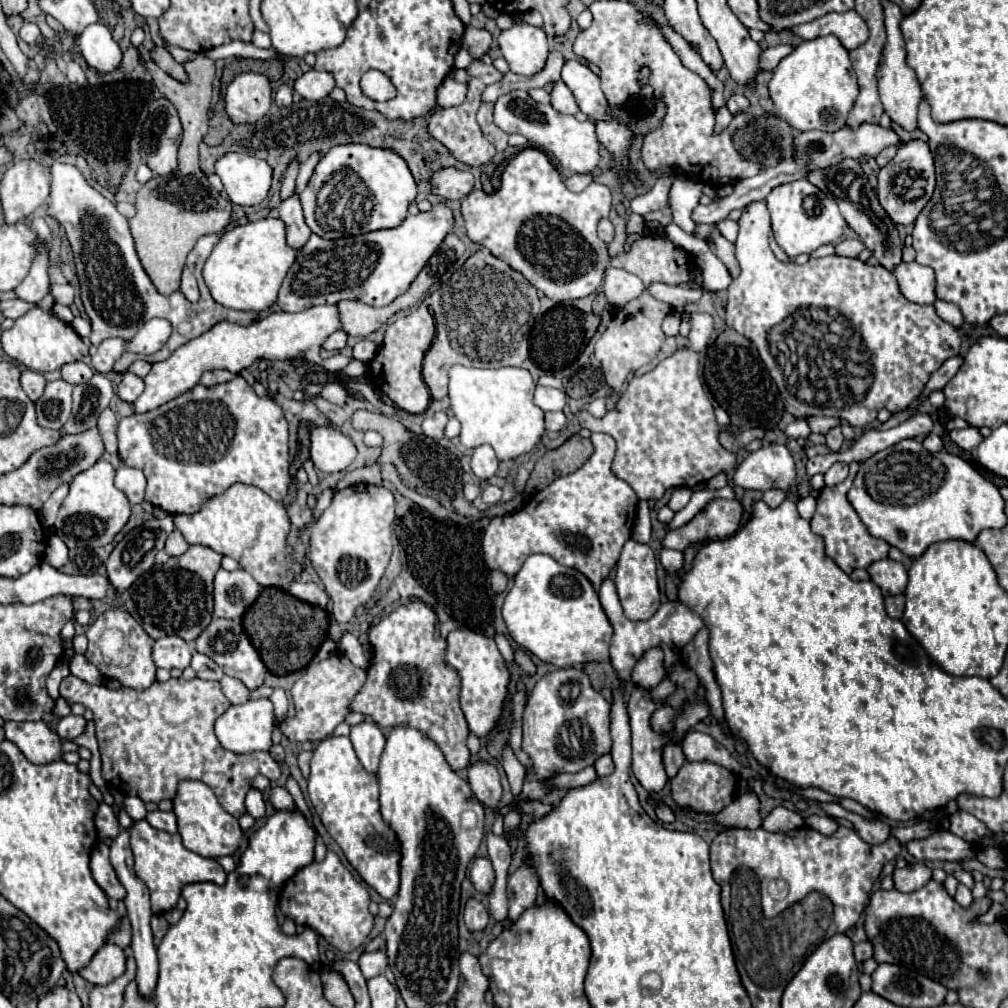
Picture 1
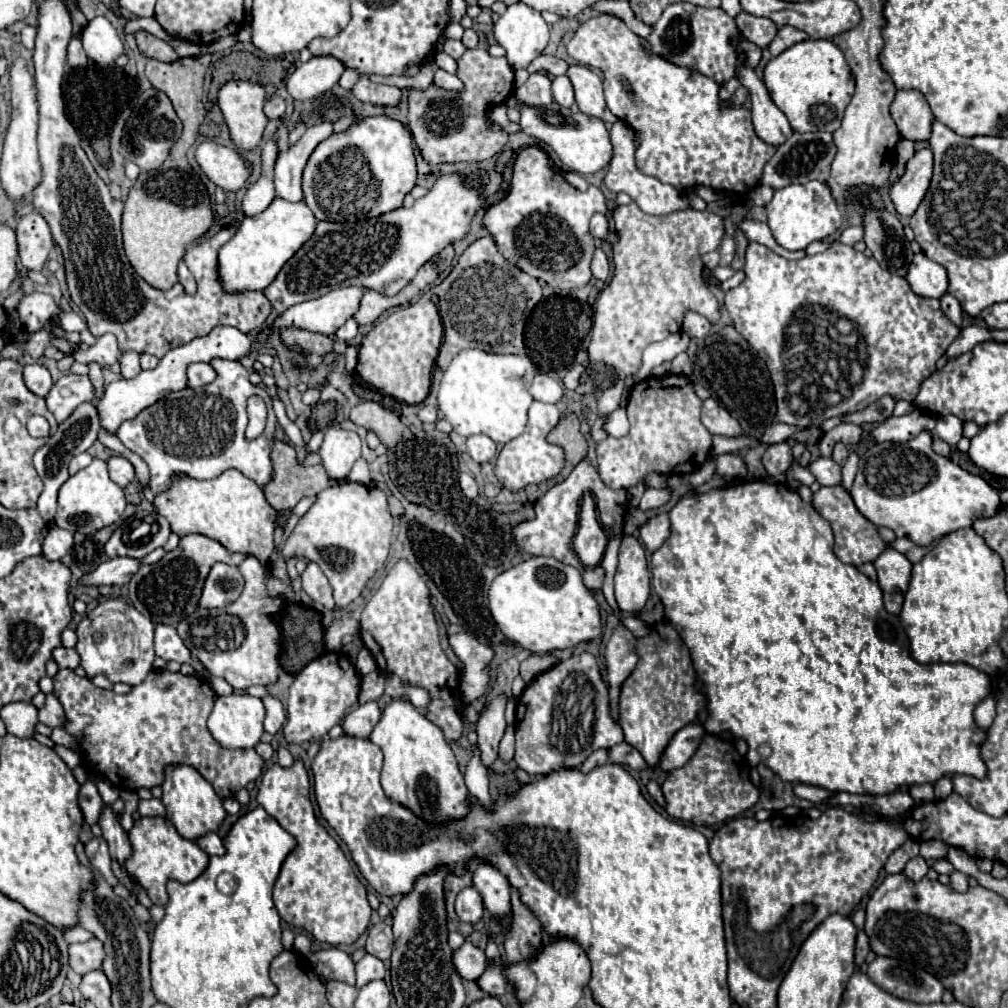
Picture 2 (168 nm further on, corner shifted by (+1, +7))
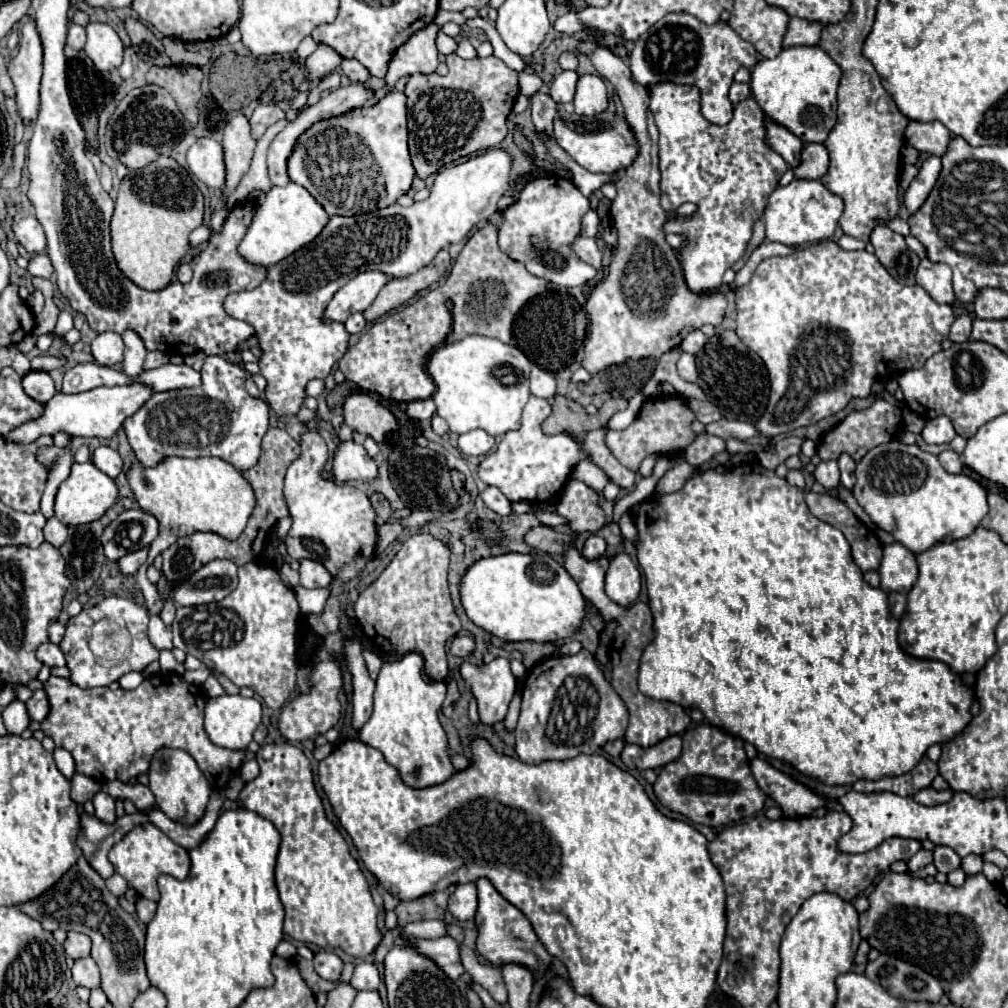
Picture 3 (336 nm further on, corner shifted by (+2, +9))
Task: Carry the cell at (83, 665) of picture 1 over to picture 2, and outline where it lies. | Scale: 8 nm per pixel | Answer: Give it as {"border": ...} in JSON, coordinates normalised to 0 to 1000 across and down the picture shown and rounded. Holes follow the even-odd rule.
{"border":[[[63,641],[53,645],[53,655],[57,657],[59,663],[70,663],[70,665],[74,665],[80,659],[76,645],[74,643],[63,643]]]}

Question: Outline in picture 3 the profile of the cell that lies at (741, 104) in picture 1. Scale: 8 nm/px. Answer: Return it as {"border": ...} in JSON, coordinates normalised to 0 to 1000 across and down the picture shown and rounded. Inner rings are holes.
{"border":[[[728,81],[724,85],[724,101],[726,103],[732,103],[736,99],[740,99],[744,95],[744,85],[738,83],[738,81]]]}

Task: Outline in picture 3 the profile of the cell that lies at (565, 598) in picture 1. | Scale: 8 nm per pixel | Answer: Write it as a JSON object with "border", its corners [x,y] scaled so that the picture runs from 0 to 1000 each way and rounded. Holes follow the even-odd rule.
{"border":[[[546,550],[482,552],[472,556],[456,575],[456,595],[464,613],[502,637],[554,637],[579,617],[581,595],[562,563]]]}

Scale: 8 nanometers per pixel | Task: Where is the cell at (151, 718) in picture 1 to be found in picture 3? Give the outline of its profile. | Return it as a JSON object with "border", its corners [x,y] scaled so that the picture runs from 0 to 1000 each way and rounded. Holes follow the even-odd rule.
{"border":[[[177,669],[147,671],[133,685],[111,685],[107,681],[81,685],[67,673],[50,671],[44,677],[44,687],[50,696],[50,706],[42,714],[40,724],[50,730],[58,742],[65,742],[71,748],[75,766],[97,776],[127,776],[147,766],[151,748],[163,740],[187,746],[214,786],[222,784],[226,774],[236,768],[240,760],[242,746],[218,742],[210,738],[202,726],[202,683],[185,677]]]}

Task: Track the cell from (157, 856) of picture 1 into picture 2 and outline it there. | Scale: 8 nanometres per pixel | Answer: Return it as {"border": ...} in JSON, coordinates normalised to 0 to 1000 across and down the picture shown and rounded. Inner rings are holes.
{"border":[[[138,812],[134,813],[132,821],[128,823],[128,833],[132,839],[132,849],[126,853],[124,861],[128,867],[136,871],[142,883],[148,887],[152,897],[164,899],[168,895],[166,875],[189,875],[201,867],[207,859],[207,847],[201,845],[191,833],[178,829],[174,819],[166,812]]]}

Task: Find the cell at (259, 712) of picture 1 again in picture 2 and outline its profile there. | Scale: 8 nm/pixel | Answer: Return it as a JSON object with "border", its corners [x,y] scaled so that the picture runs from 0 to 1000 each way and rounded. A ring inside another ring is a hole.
{"border":[[[221,690],[207,710],[207,726],[221,742],[253,742],[261,730],[263,700],[251,690]]]}

